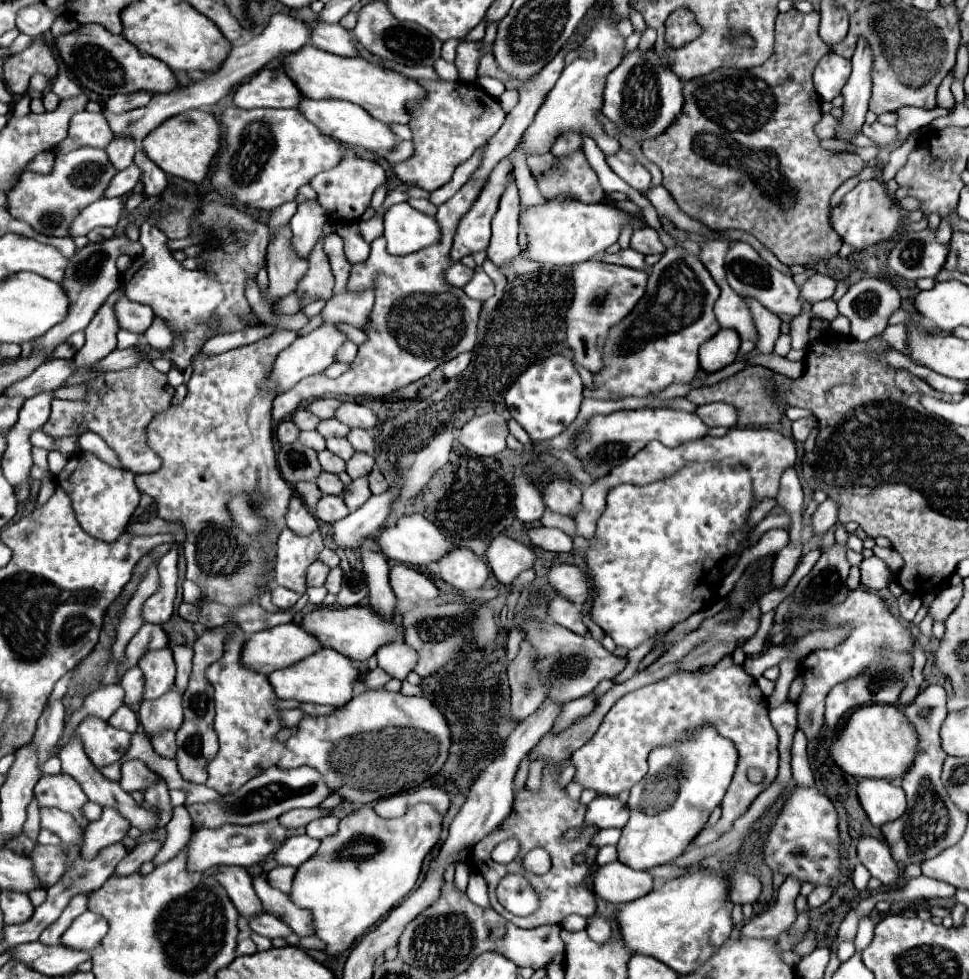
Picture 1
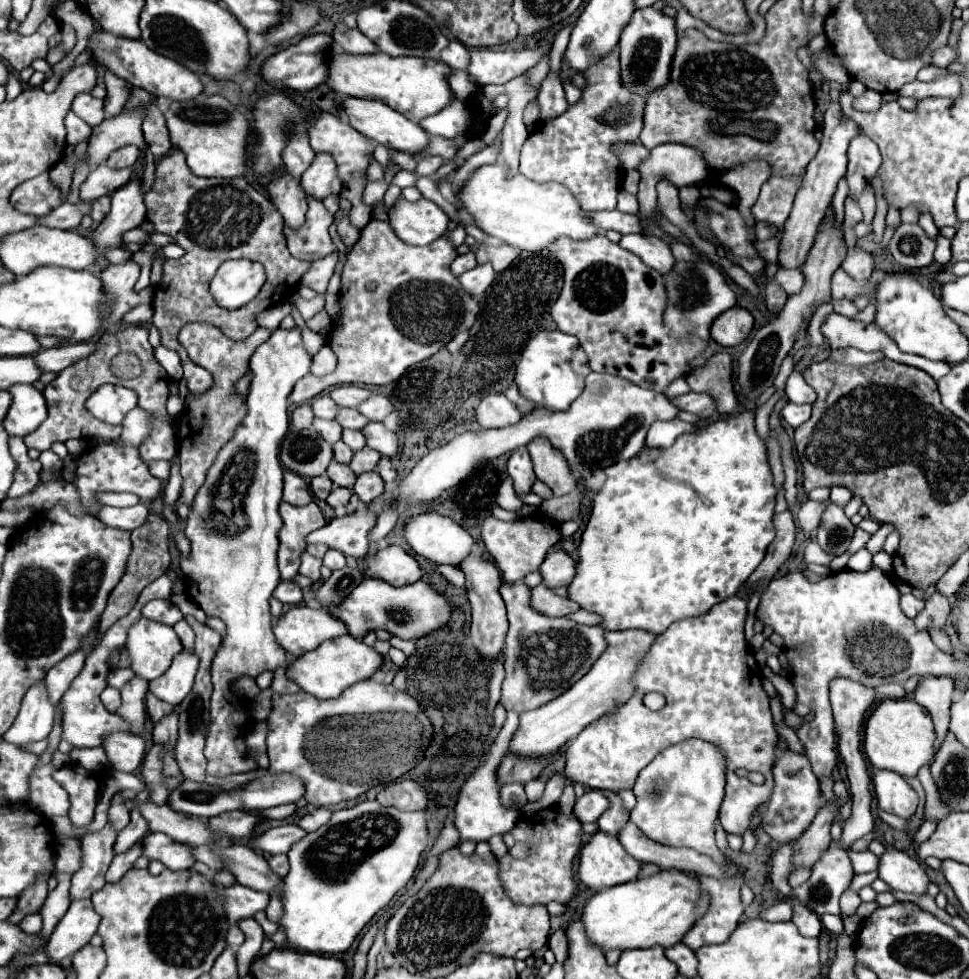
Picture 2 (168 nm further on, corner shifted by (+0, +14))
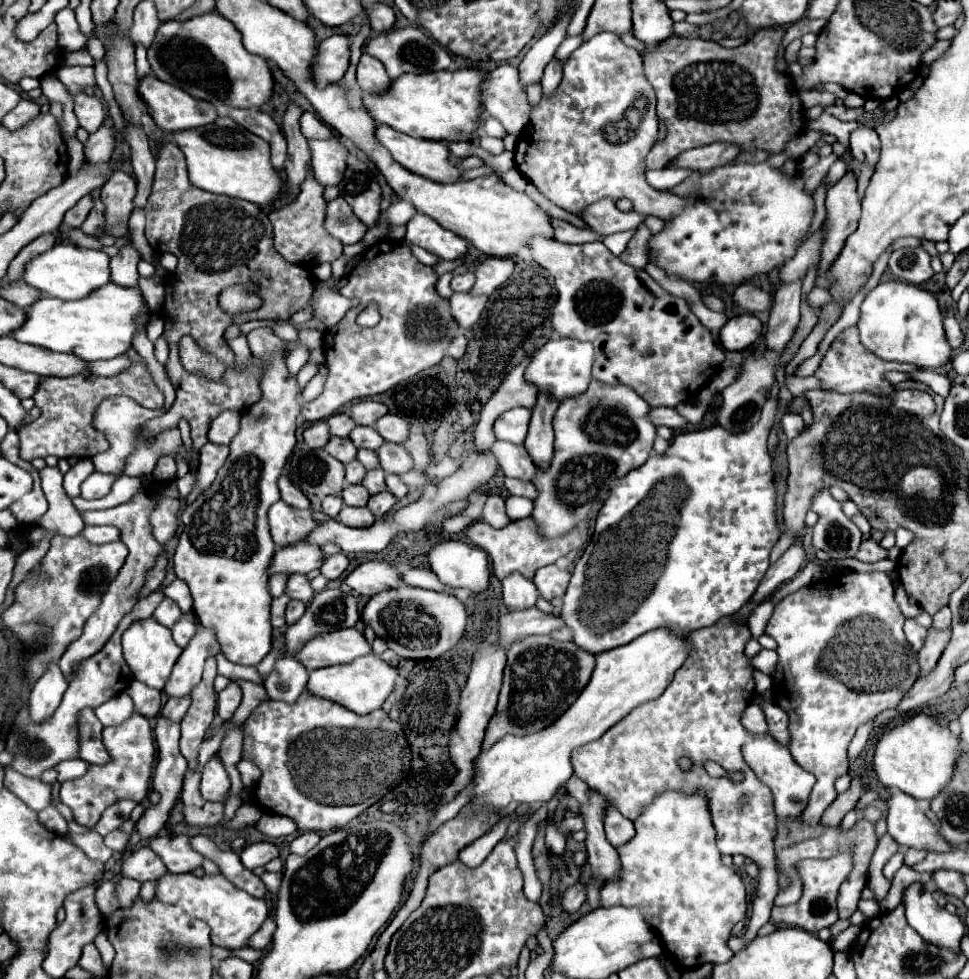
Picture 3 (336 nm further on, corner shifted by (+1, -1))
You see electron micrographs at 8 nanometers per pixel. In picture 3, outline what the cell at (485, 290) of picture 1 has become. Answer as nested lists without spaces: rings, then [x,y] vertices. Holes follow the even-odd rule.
[[[454,292],[450,298],[452,316],[458,320],[460,328],[470,328],[480,318],[488,296],[474,296],[470,292]]]

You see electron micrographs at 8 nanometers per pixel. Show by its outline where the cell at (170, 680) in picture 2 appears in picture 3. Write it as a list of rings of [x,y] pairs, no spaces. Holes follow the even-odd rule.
[[[202,628],[200,632],[196,632],[190,644],[186,646],[186,650],[180,654],[178,662],[174,664],[170,678],[166,680],[166,686],[164,686],[166,698],[190,696],[192,690],[202,680],[204,660],[208,656],[216,656],[218,650],[220,650],[220,644],[214,640],[214,632],[210,632],[208,628]]]

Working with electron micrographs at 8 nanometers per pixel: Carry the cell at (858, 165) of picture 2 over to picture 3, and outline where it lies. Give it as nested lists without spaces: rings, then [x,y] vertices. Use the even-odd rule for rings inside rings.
[[[858,128],[850,136],[850,152],[858,164],[874,166],[880,158],[880,140],[874,128]]]

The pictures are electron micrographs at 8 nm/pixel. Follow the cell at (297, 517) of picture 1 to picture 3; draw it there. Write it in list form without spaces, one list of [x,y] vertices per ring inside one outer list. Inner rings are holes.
[[[280,476],[278,480],[278,488],[280,488],[280,494],[282,494],[282,500],[292,506],[292,508],[300,508],[300,510],[306,510],[310,508],[310,500],[286,478],[286,476]]]

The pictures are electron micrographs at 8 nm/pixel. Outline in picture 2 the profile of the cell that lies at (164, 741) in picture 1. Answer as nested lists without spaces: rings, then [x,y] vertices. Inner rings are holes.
[[[147,691],[145,695],[145,705],[147,705],[147,713],[149,717],[157,723],[161,717],[165,717],[167,713],[171,713],[171,705],[167,705],[165,701],[159,701],[155,695],[151,695],[151,691]]]

